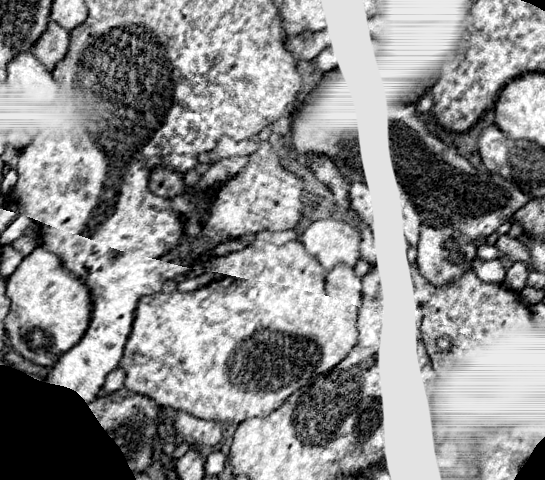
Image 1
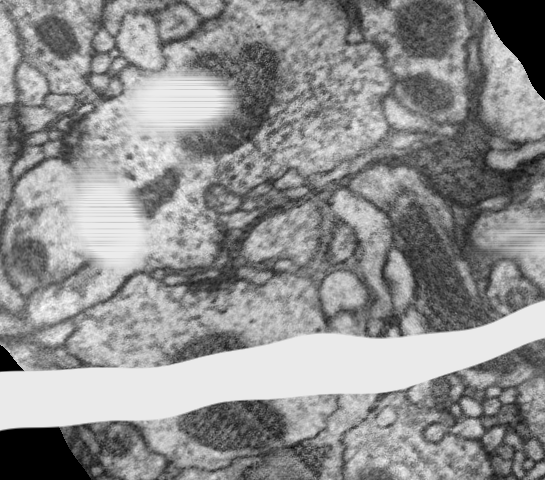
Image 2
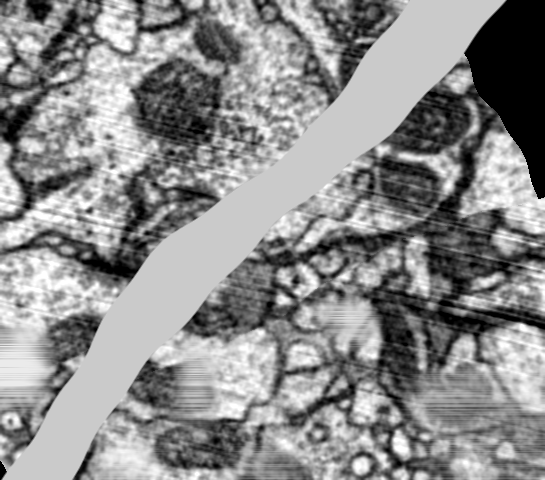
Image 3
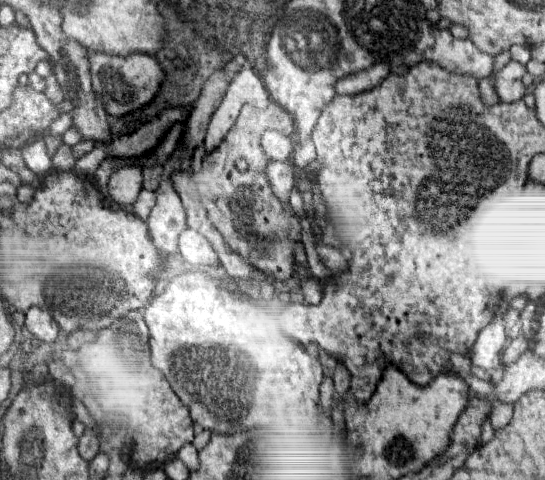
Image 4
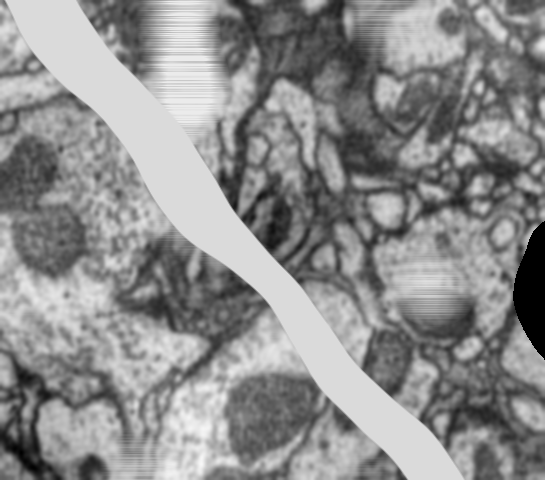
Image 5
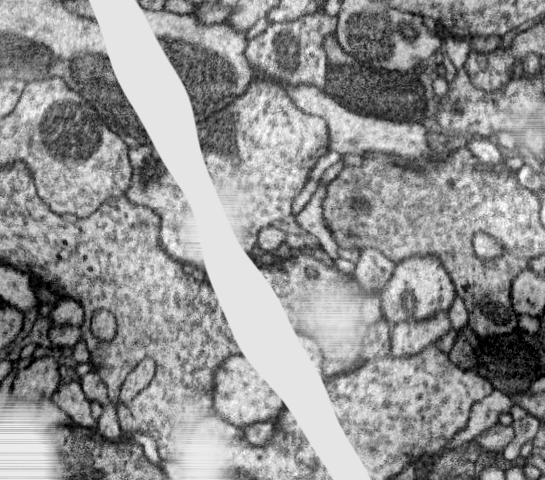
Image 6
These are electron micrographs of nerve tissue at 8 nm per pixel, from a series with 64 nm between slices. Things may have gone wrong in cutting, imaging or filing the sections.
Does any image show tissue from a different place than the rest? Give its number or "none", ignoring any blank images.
6

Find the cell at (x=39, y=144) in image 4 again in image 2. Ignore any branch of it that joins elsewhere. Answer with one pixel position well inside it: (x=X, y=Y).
(x=492, y=441)

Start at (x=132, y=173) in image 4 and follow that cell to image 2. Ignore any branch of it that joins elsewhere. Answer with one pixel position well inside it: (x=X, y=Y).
(x=434, y=391)

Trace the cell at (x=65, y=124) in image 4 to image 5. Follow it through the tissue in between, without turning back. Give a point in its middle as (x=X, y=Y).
(x=464, y=156)

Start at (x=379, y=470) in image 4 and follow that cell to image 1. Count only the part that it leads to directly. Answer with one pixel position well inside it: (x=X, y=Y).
(x=50, y=307)

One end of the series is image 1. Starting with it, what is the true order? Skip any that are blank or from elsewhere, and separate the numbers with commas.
1, 2, 3, 5, 4

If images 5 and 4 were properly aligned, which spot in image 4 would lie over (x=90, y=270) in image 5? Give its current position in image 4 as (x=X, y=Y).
(x=397, y=241)

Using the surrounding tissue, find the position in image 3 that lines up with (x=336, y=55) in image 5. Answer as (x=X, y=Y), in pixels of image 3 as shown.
(x=472, y=280)

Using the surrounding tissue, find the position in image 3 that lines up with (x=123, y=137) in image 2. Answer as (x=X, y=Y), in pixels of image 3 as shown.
(x=69, y=117)

